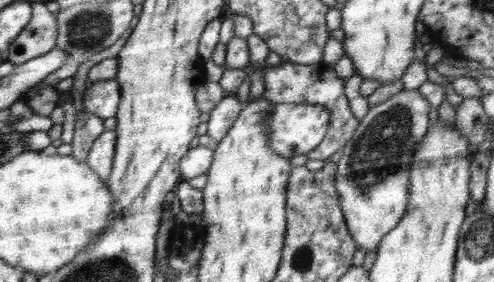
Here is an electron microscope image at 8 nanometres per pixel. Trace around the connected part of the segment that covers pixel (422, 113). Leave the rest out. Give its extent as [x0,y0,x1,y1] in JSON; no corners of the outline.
[337,90,430,251]

